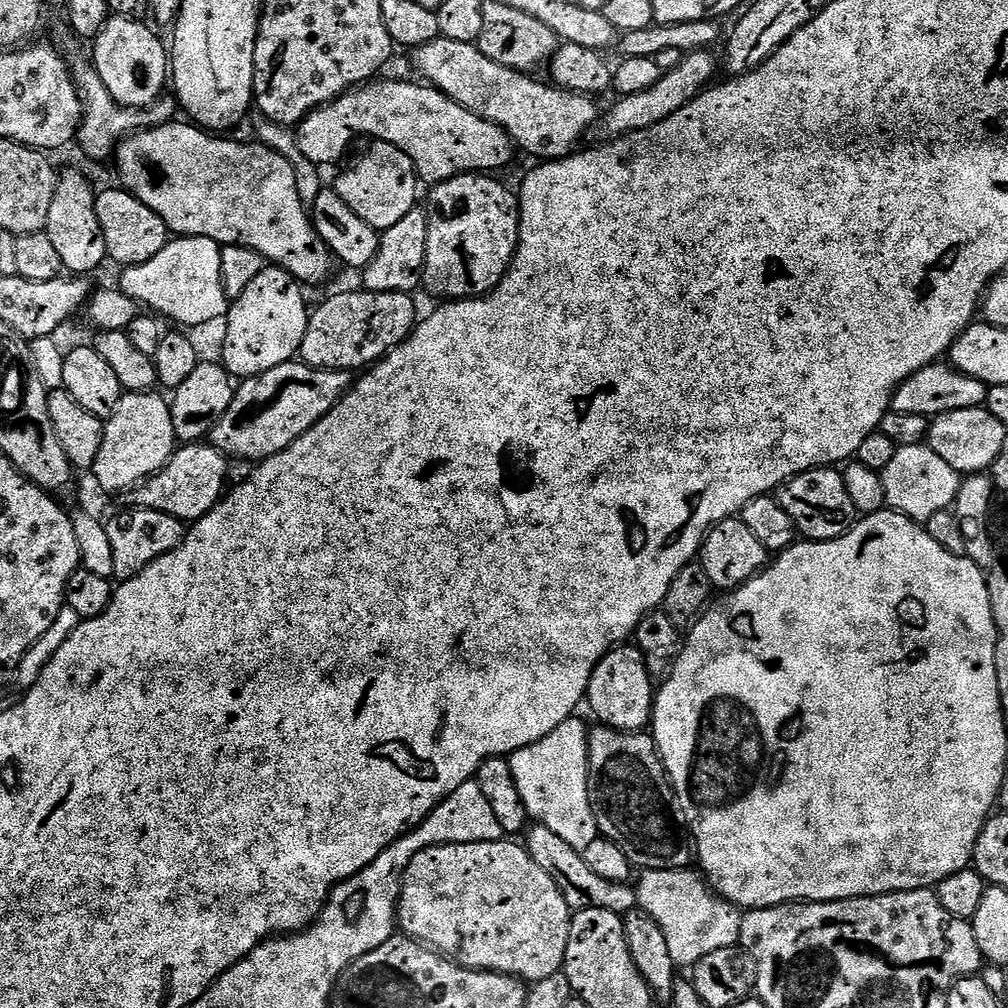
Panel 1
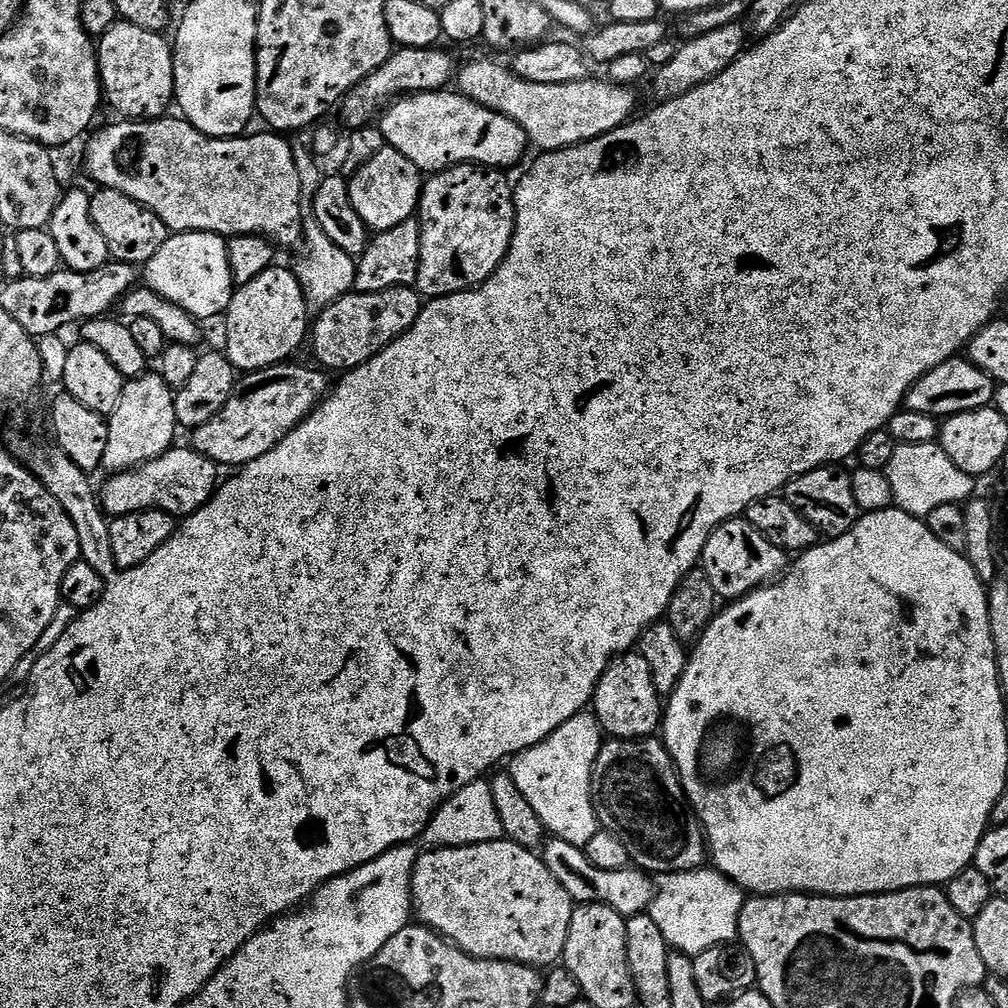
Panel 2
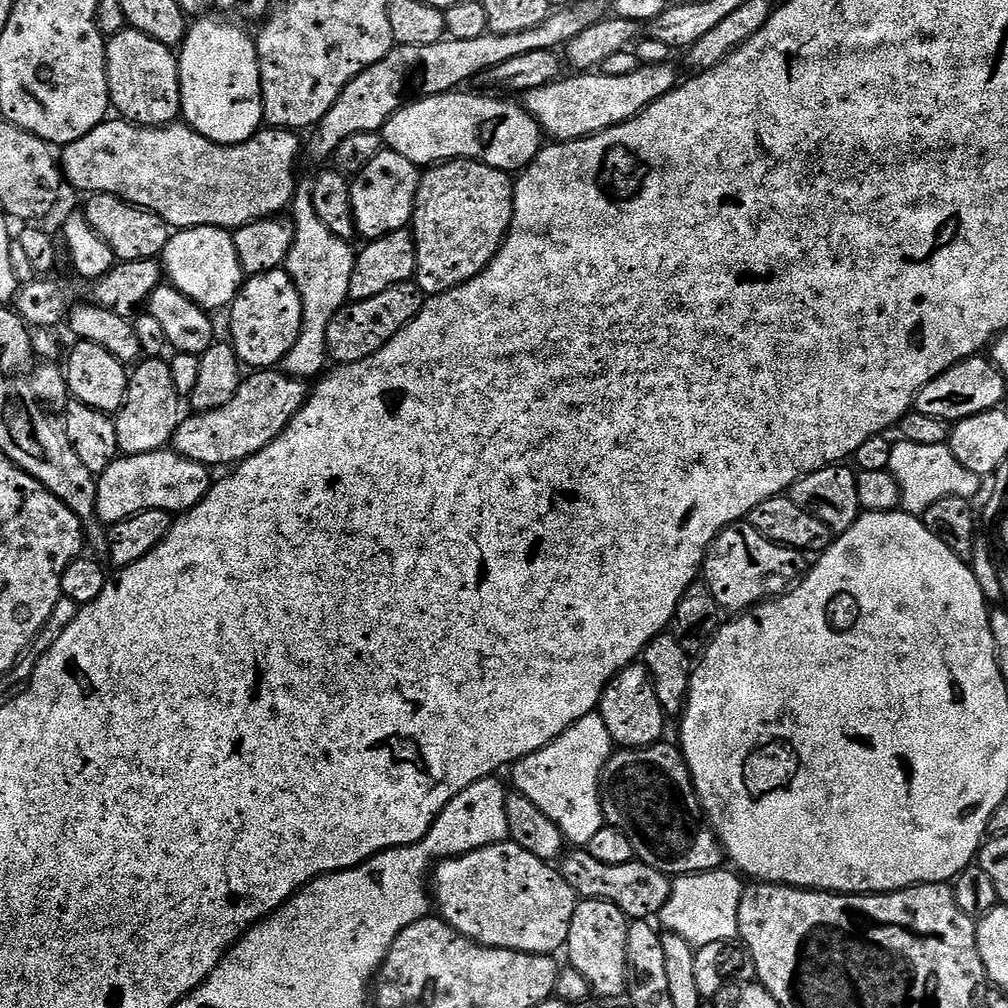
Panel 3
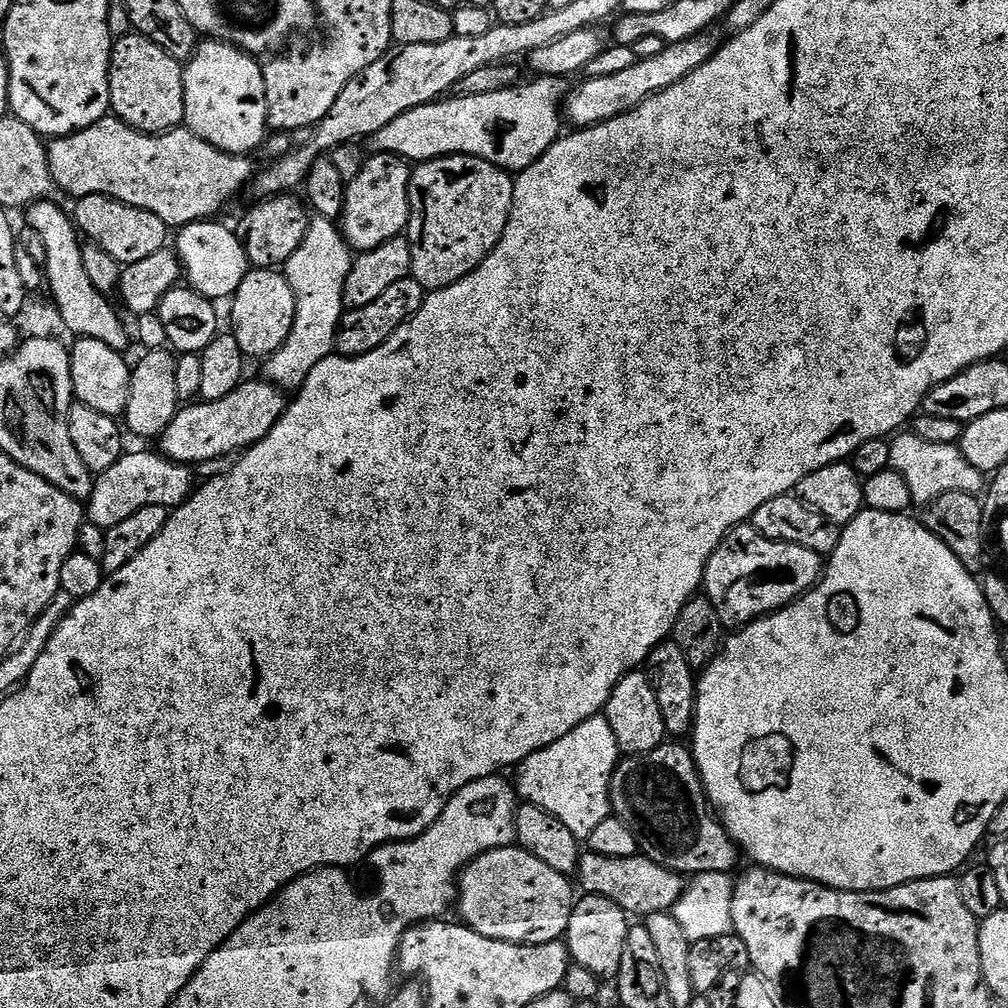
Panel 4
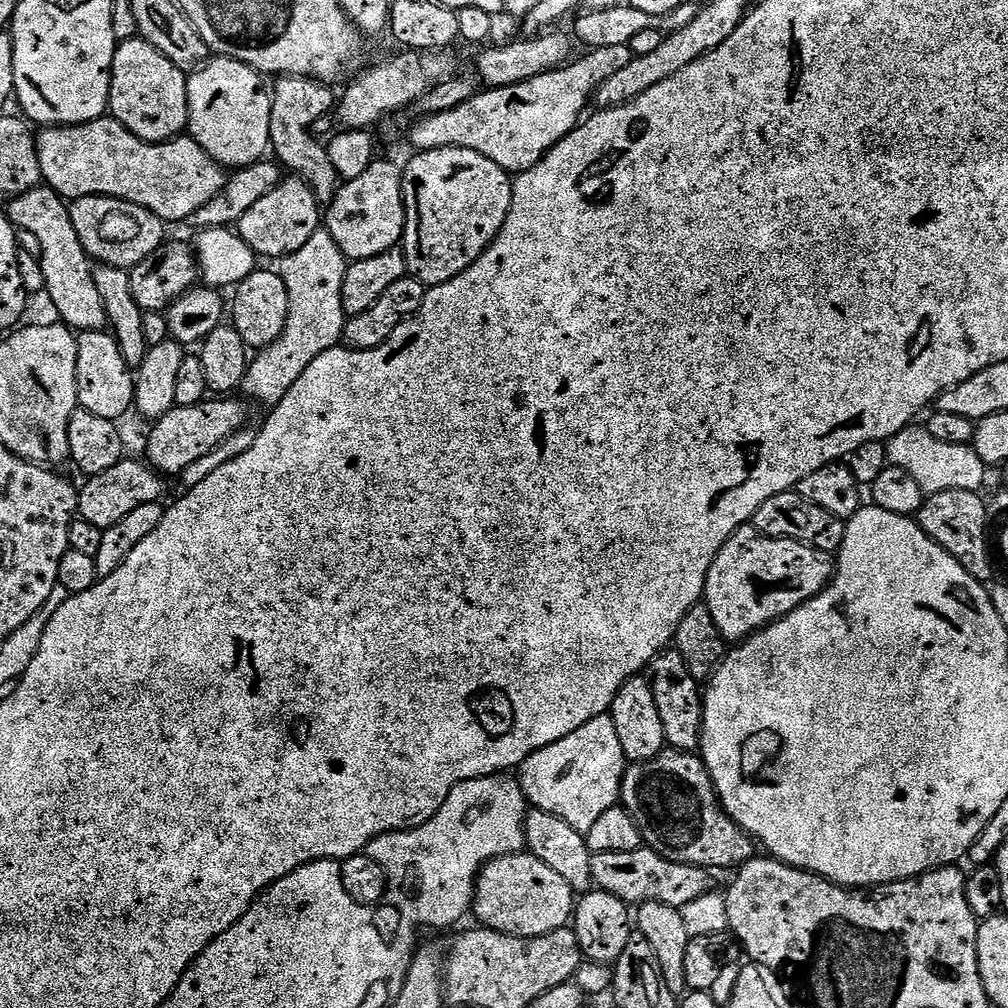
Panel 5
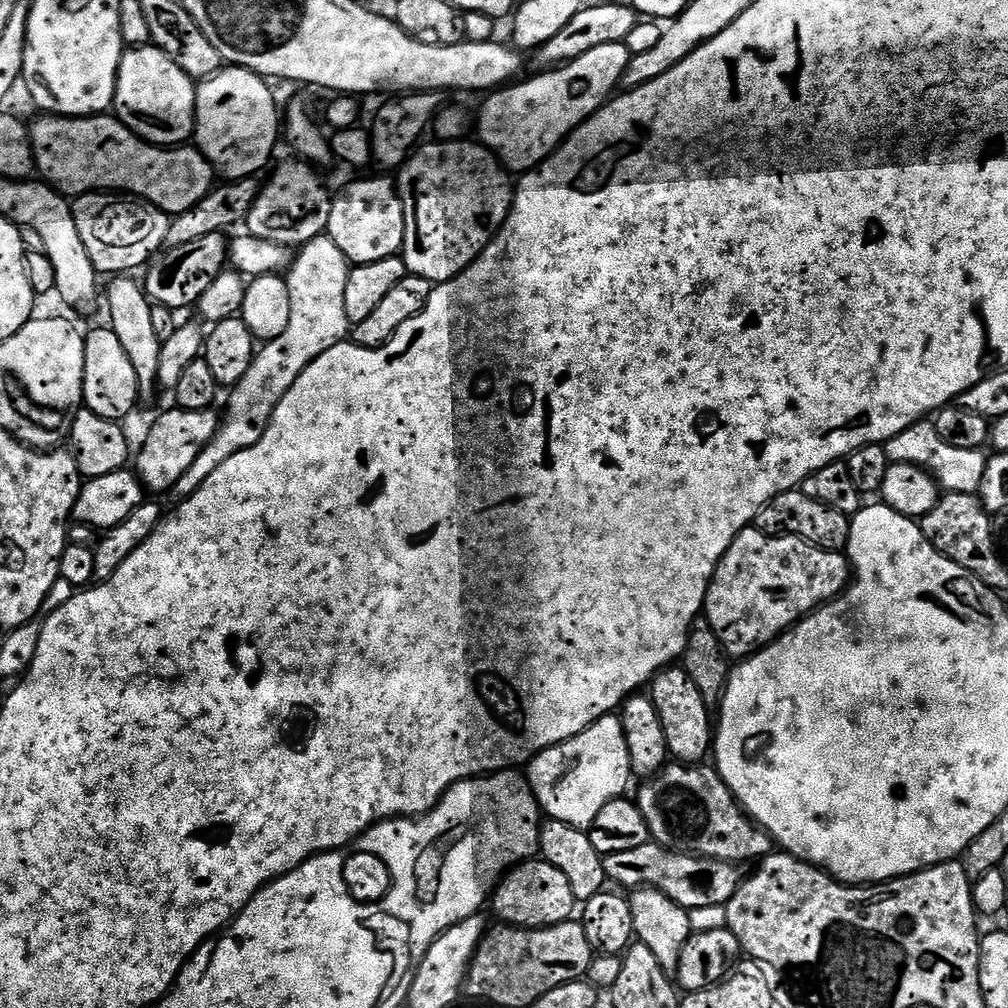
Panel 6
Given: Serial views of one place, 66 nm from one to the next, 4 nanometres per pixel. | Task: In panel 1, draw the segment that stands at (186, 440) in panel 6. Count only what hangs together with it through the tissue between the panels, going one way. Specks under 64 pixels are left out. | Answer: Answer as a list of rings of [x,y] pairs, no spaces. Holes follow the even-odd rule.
[[[303,362],[274,366],[274,370],[266,370],[266,374],[241,379],[235,385],[236,393],[226,414],[218,418],[218,422],[211,430],[210,443],[229,458],[237,456],[240,460],[252,460],[251,462],[268,460],[274,454],[289,448],[295,440],[302,438],[302,434],[306,434],[306,430],[310,430],[319,420],[326,418],[326,414],[334,410],[334,406],[345,396],[353,383],[352,372],[332,372],[328,368],[311,368],[309,364]]]

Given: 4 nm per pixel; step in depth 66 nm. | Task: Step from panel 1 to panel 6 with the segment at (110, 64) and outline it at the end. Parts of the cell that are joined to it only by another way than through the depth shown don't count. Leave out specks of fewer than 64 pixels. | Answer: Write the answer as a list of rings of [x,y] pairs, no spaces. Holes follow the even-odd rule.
[[[151,46],[128,48],[120,60],[116,75],[116,99],[114,115],[122,121],[135,136],[157,146],[180,146],[193,139],[196,130],[196,89],[197,81],[192,80],[162,50]]]

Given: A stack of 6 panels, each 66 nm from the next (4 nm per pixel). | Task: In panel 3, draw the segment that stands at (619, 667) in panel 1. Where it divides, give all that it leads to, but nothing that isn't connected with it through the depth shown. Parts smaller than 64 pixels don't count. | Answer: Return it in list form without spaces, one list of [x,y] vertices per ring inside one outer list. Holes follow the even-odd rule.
[[[643,663],[629,664],[604,688],[598,714],[610,730],[613,745],[620,748],[645,748],[661,743],[666,717],[654,694],[652,675]]]

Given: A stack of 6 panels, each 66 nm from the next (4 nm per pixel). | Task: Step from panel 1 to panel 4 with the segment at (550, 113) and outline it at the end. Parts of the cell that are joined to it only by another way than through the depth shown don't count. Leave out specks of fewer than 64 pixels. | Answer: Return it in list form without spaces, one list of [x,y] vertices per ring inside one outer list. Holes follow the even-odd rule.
[[[701,34],[686,42],[665,44],[662,54],[645,60],[637,59],[634,66],[626,66],[626,70],[618,70],[618,74],[593,76],[584,78],[580,85],[571,89],[566,100],[566,120],[577,129],[591,128],[610,118],[618,118],[630,110],[634,110],[646,98],[674,86],[674,82],[682,82],[686,74],[694,74],[715,54],[718,40],[712,34]]]

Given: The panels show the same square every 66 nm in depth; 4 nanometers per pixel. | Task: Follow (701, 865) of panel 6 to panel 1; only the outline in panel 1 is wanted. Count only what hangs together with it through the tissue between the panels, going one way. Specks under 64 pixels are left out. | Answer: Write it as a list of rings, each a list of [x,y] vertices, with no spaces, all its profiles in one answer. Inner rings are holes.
[[[533,823],[527,829],[527,834],[528,837],[523,837],[522,840],[524,849],[530,854],[530,858],[534,858],[534,862],[538,862],[538,867],[545,874],[550,874],[554,886],[558,886],[558,890],[562,890],[562,898],[566,898],[569,908],[573,910],[581,908],[610,910],[623,917],[625,912],[631,912],[637,907],[636,889],[631,883],[611,884],[598,874],[591,873],[583,855],[573,850],[568,843],[562,842],[562,838],[558,838],[558,834],[550,834],[550,830],[546,830],[546,826]]]

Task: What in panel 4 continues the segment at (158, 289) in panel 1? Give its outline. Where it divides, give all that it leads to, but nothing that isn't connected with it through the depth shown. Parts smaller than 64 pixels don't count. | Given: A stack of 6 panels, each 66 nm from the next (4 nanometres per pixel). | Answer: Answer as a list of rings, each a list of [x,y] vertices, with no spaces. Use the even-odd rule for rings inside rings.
[[[211,220],[183,225],[179,229],[178,242],[174,244],[185,281],[189,287],[211,301],[222,296],[234,296],[250,270],[248,255],[239,235],[218,223]]]

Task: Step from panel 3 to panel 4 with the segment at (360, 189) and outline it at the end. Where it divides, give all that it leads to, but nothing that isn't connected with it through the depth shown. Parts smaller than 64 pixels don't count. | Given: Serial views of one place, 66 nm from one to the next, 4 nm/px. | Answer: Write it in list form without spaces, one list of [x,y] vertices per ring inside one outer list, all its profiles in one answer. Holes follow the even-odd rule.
[[[376,152],[365,159],[360,173],[347,181],[344,189],[344,213],[340,215],[338,227],[344,234],[344,240],[353,253],[359,254],[390,242],[390,238],[401,235],[408,227],[410,202],[408,187],[412,177],[409,161],[403,156],[389,152]]]

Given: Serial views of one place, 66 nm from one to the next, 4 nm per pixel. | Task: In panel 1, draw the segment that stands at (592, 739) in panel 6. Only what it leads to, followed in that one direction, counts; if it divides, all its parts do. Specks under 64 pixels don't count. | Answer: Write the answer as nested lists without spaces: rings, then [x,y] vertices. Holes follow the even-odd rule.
[[[580,718],[567,720],[558,730],[550,730],[546,738],[512,753],[508,760],[527,815],[581,854],[600,836],[588,793],[589,731],[589,725],[584,725]]]

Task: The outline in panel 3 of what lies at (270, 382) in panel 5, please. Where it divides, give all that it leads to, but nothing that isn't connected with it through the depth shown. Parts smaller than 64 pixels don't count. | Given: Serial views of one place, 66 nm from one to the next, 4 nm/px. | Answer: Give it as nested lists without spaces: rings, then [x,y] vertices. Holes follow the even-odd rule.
[[[297,187],[290,219],[296,233],[290,254],[284,259],[284,268],[302,298],[302,330],[298,334],[298,342],[294,342],[290,354],[286,354],[282,368],[288,375],[308,382],[329,367],[326,326],[330,326],[330,318],[349,303],[350,274],[354,274],[356,252],[349,241],[326,230],[326,222],[322,222],[318,218],[318,210],[314,210],[311,187]]]

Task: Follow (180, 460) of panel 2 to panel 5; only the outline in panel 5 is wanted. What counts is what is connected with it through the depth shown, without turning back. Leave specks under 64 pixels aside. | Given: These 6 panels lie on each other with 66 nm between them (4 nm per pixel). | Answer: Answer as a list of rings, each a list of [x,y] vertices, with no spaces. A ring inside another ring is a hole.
[[[122,459],[118,466],[106,470],[106,474],[91,477],[87,481],[88,485],[81,487],[78,492],[79,519],[93,524],[96,530],[103,530],[122,522],[122,518],[138,510],[138,506],[163,501],[165,477],[143,459],[140,460]]]

